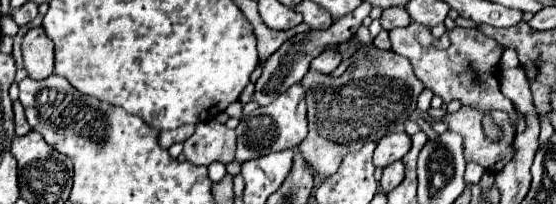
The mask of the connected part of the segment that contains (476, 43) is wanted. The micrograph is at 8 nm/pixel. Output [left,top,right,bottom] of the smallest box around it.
[389,23,517,127]

